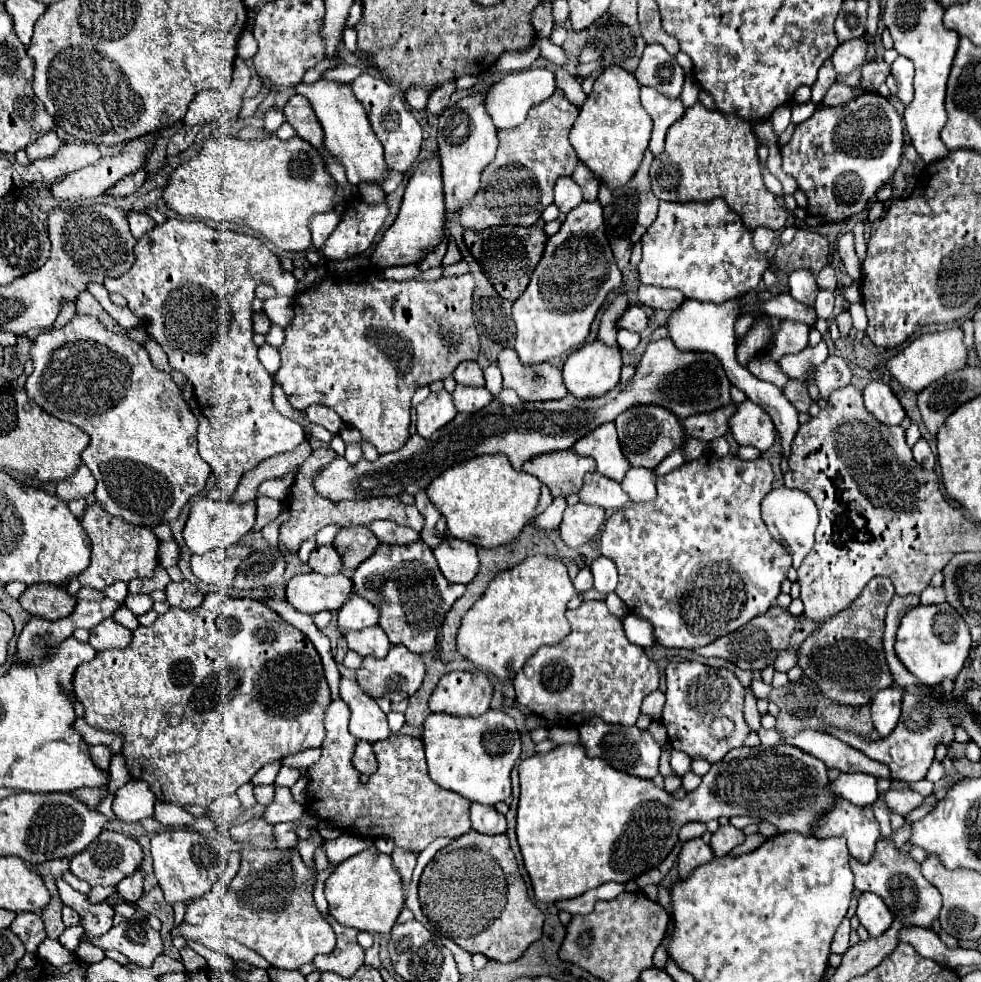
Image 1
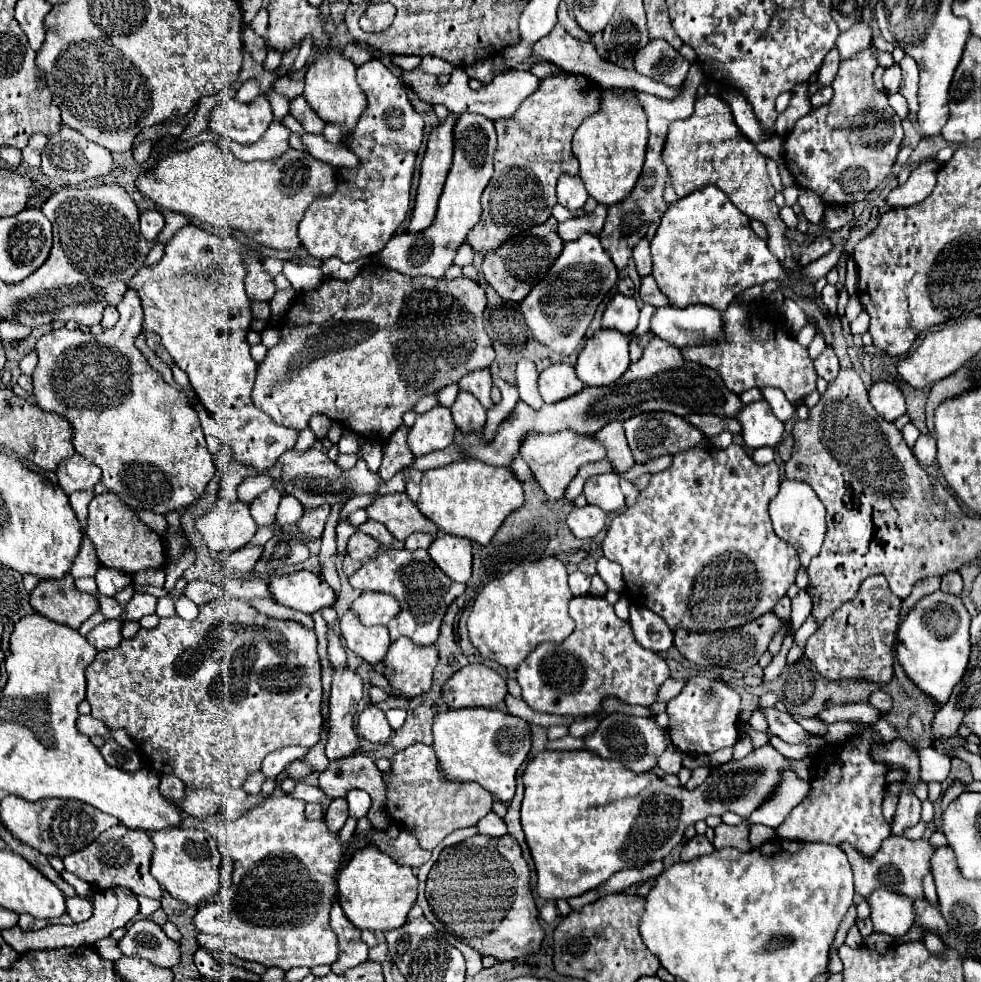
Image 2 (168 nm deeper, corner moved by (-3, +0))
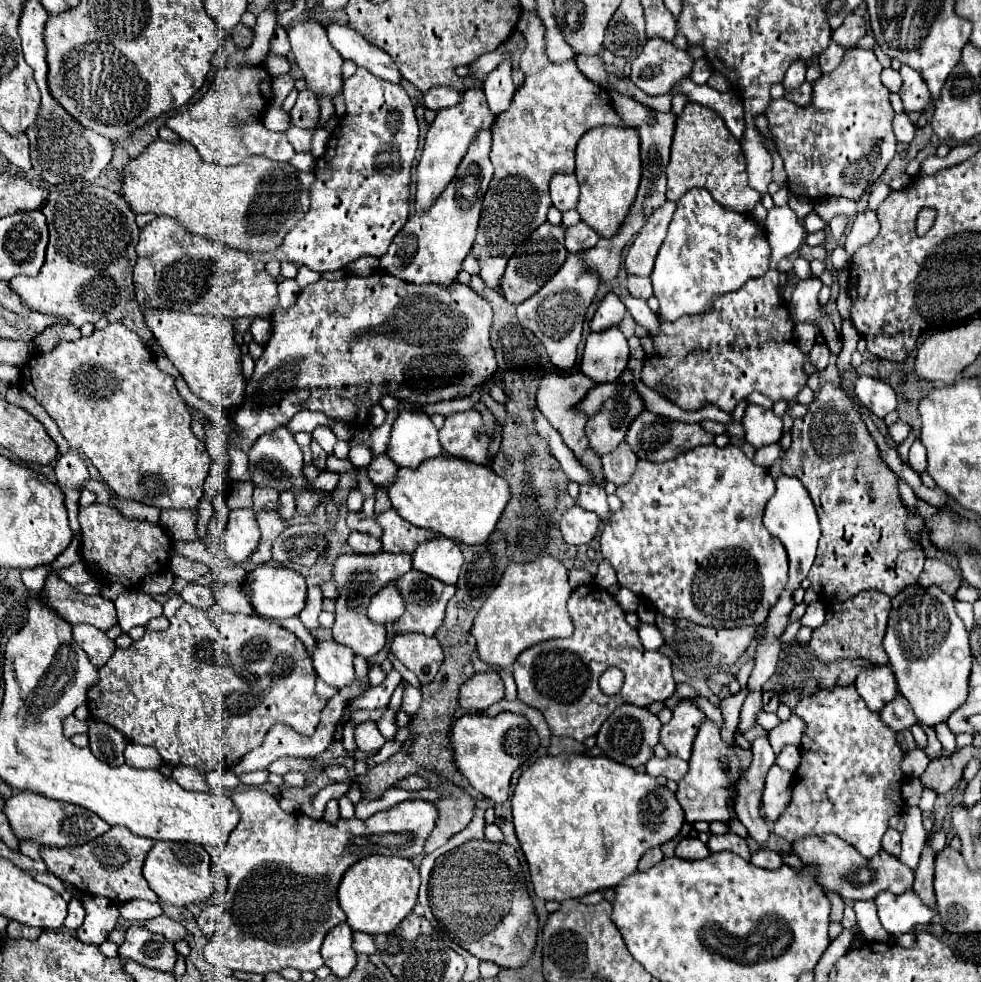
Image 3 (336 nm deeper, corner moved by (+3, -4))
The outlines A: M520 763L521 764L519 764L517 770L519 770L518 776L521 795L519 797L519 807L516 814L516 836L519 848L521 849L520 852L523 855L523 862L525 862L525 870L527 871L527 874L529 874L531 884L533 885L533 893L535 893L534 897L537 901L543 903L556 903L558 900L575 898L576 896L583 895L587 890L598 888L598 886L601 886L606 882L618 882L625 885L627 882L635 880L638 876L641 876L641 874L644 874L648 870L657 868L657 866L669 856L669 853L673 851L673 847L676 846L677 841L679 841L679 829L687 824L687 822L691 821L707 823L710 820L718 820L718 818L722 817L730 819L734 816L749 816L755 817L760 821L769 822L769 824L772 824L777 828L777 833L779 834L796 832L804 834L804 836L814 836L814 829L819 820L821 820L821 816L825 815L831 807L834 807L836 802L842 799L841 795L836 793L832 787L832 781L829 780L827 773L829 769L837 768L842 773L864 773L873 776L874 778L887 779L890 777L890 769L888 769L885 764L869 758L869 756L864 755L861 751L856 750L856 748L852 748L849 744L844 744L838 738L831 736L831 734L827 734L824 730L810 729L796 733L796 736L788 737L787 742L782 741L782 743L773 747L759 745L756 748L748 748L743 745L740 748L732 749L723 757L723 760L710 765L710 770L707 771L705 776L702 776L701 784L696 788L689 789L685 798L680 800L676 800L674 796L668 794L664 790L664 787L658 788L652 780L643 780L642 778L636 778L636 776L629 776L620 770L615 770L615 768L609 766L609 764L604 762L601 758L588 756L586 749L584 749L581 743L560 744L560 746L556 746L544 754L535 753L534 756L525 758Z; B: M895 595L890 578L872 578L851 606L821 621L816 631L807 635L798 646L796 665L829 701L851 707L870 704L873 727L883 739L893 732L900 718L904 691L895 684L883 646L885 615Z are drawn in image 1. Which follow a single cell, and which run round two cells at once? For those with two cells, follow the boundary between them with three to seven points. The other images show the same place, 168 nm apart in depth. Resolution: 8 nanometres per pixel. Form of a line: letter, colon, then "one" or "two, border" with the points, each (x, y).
A: two, border (786, 742), (812, 754), (829, 768)
B: two, border (895, 684), (880, 690), (874, 696), (871, 703)

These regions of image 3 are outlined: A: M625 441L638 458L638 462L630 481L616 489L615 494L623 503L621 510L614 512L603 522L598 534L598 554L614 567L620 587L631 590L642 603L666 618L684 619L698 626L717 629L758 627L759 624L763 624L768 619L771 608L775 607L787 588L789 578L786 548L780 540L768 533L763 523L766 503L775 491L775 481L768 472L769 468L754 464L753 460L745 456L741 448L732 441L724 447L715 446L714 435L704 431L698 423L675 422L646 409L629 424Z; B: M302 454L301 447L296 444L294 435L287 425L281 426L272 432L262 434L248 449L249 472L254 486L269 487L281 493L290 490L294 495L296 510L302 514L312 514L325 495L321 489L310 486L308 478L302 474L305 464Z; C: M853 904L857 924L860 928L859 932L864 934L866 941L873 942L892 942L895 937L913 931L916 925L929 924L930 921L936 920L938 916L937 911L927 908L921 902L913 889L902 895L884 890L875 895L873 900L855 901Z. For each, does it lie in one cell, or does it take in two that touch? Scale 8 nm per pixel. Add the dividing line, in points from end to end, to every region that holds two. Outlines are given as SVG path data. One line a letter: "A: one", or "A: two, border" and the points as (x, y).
A: two, border (712, 443), (691, 447), (664, 461), (659, 462), (645, 458), (638, 459)
B: one
C: two, border (873, 900), (881, 926), (893, 938)

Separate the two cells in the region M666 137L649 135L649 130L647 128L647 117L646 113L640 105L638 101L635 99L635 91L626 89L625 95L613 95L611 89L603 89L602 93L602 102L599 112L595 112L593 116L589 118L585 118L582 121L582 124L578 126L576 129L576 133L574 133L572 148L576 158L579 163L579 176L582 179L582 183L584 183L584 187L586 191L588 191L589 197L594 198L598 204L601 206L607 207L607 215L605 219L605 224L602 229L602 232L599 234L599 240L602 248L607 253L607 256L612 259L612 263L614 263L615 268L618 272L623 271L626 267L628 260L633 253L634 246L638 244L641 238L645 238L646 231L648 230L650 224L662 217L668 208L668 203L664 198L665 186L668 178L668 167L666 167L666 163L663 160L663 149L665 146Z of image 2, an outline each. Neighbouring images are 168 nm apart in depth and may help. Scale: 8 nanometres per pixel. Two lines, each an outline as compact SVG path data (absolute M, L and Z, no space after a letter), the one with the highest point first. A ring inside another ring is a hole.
M603 89L599 112L582 121L572 142L589 197L606 207L626 199L642 173L648 138L646 113L635 99L635 91L626 89L625 95L613 95L611 89Z
M649 135L645 161L634 189L622 202L607 207L607 215L599 240L607 256L612 259L618 272L623 271L633 253L634 246L641 238L645 238L650 224L662 217L668 208L664 198L665 186L668 178L668 167L663 160L663 149L666 137Z

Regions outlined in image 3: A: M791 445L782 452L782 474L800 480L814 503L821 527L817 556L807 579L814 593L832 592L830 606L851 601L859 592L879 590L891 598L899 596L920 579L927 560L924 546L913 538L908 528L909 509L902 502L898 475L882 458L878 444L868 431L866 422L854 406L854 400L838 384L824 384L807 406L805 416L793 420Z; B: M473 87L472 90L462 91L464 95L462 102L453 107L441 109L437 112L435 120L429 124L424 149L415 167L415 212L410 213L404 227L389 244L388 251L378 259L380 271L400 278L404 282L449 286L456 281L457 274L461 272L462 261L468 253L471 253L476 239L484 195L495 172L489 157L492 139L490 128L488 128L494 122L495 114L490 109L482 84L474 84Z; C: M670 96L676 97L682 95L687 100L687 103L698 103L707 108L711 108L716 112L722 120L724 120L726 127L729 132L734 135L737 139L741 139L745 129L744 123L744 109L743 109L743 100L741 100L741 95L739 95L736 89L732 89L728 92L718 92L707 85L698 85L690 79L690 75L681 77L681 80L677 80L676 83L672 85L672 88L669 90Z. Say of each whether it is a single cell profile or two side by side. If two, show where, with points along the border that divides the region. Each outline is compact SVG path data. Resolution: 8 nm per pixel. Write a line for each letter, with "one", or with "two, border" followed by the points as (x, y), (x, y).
A: one
B: two, border (487, 127), (474, 134), (455, 174), (433, 203), (422, 212), (414, 212)
C: one

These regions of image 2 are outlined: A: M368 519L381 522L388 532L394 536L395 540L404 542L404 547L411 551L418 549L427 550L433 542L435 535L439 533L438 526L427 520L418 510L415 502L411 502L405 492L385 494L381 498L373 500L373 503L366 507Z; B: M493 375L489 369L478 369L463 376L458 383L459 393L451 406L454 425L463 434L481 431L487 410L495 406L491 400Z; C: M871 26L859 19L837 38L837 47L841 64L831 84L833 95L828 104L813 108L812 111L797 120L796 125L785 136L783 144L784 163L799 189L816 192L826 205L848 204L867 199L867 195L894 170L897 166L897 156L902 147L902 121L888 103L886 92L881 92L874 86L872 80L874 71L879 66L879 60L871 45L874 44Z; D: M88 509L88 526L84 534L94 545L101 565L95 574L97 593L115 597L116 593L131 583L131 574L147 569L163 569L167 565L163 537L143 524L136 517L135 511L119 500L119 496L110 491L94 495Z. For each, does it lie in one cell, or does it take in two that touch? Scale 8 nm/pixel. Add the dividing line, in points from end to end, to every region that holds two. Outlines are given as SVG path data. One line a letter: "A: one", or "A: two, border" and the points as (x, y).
A: two, border (434, 535), (428, 532), (414, 532), (403, 541)
B: two, border (459, 391), (469, 391), (486, 410)
C: two, border (870, 47), (868, 46), (864, 50), (858, 51), (841, 61)
D: two, border (101, 566), (126, 571), (130, 575)

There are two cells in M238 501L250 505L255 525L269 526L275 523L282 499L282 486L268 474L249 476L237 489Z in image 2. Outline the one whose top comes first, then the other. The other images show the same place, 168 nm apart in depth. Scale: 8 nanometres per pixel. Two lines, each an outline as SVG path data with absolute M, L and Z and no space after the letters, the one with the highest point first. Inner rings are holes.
M265 473L249 476L249 478L245 478L244 481L238 485L238 501L249 505L256 497L260 496L262 492L266 492L268 488L271 488L271 486L275 484L277 483L273 477Z
M277 483L271 486L271 488L268 488L266 492L262 492L260 496L256 497L249 504L255 525L261 527L275 523L282 495L282 486Z

